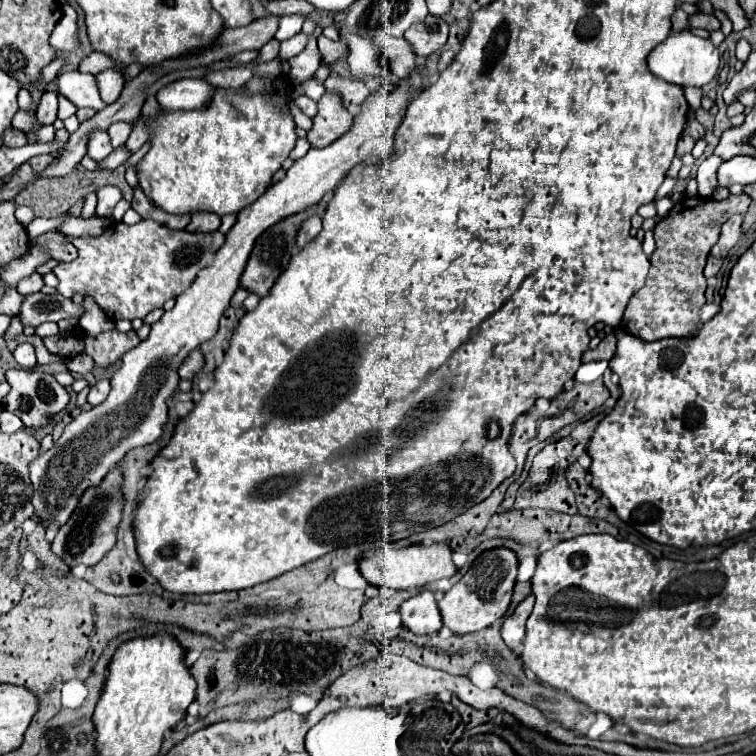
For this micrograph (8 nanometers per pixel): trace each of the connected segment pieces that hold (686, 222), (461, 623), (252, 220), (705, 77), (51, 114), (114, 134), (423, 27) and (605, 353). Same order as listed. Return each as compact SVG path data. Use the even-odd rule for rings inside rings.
M728 196L722 202L710 198L682 198L674 204L670 214L662 218L654 228L656 252L650 258L650 272L642 290L638 290L624 312L622 328L642 340L662 340L662 338L684 338L694 336L700 326L698 310L706 302L706 278L702 274L706 266L708 252L718 242L722 224L732 216L744 216L752 198Z
M492 548L482 552L468 572L456 582L438 602L444 626L448 626L454 634L478 632L492 626L498 618L502 618L510 606L512 590L518 574L518 556L510 548Z
M406 84L396 86L392 92L376 92L372 96L366 98L366 102L362 104L360 114L354 118L354 126L350 128L350 132L346 132L342 138L338 138L334 144L326 146L326 148L310 148L308 154L300 160L294 162L294 166L286 172L286 178L280 180L278 184L270 186L254 204L246 206L244 210L238 212L238 220L232 226L232 230L226 234L226 242L224 246L218 250L216 254L216 262L204 270L200 270L198 278L194 280L194 284L180 294L180 298L176 298L176 306L170 312L164 312L164 316L152 324L150 336L146 340L142 340L134 350L126 352L122 356L122 366L114 372L110 384L112 384L112 392L110 396L100 404L94 406L88 412L80 412L66 428L64 434L60 436L60 440L44 454L40 454L32 464L30 464L30 480L34 486L34 496L32 496L32 504L34 504L34 512L36 516L50 524L56 522L58 526L62 526L70 514L74 512L76 504L80 502L80 496L86 488L90 486L98 486L100 480L104 478L104 474L108 474L110 468L114 468L132 448L138 446L146 446L152 444L156 440L160 440L162 436L162 428L168 422L168 400L178 392L178 384L180 384L180 376L178 376L178 366L182 366L184 358L202 342L210 340L216 332L218 332L218 320L222 316L222 312L228 308L230 298L234 296L234 292L240 288L240 276L244 272L244 266L248 262L248 256L254 248L256 238L270 226L274 226L278 220L296 214L300 210L306 210L308 206L316 206L318 202L322 202L322 198L330 196L334 192L334 188L338 186L338 182L360 162L370 160L374 156L388 156L392 152L392 144L394 144L394 132L398 128L398 124L402 122L402 108L408 104L412 96L412 90Z
M680 32L680 34L670 34L668 40L658 44L652 54L648 56L648 68L652 74L658 78L678 84L678 86L698 86L704 88L712 80L716 80L718 70L720 70L720 52L712 44L710 38L698 38L692 32Z
M46 90L40 100L40 106L36 110L36 118L42 124L54 124L56 112L58 112L58 94L54 90Z
M118 122L118 124L112 124L108 128L108 134L110 134L110 140L112 140L112 148L120 148L124 146L124 142L128 140L132 132L132 126L128 126L128 122Z
M428 16L420 24L412 24L404 38L414 46L420 62L424 62L432 52L442 48L448 40L448 24L438 16Z
M608 334L606 338L602 338L602 342L598 344L598 348L584 352L582 362L594 362L594 360L610 360L616 352L616 336Z

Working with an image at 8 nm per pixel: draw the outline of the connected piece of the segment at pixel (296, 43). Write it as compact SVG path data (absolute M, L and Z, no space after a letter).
M303 32L280 43L279 58L289 60L300 54L307 46L309 37Z

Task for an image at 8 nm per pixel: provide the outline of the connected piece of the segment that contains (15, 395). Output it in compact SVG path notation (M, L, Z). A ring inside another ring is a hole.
M20 368L6 370L6 382L12 386L10 394L4 398L4 408L16 414L26 428L42 428L50 422L52 414L58 414L64 410L64 406L70 400L70 394L64 386L60 386L52 374L46 372L28 372Z

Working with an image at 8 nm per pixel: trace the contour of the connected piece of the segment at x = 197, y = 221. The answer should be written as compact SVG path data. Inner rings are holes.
M208 212L192 214L192 220L186 226L188 232L214 232L218 228L220 228L220 216L218 214L208 214Z

